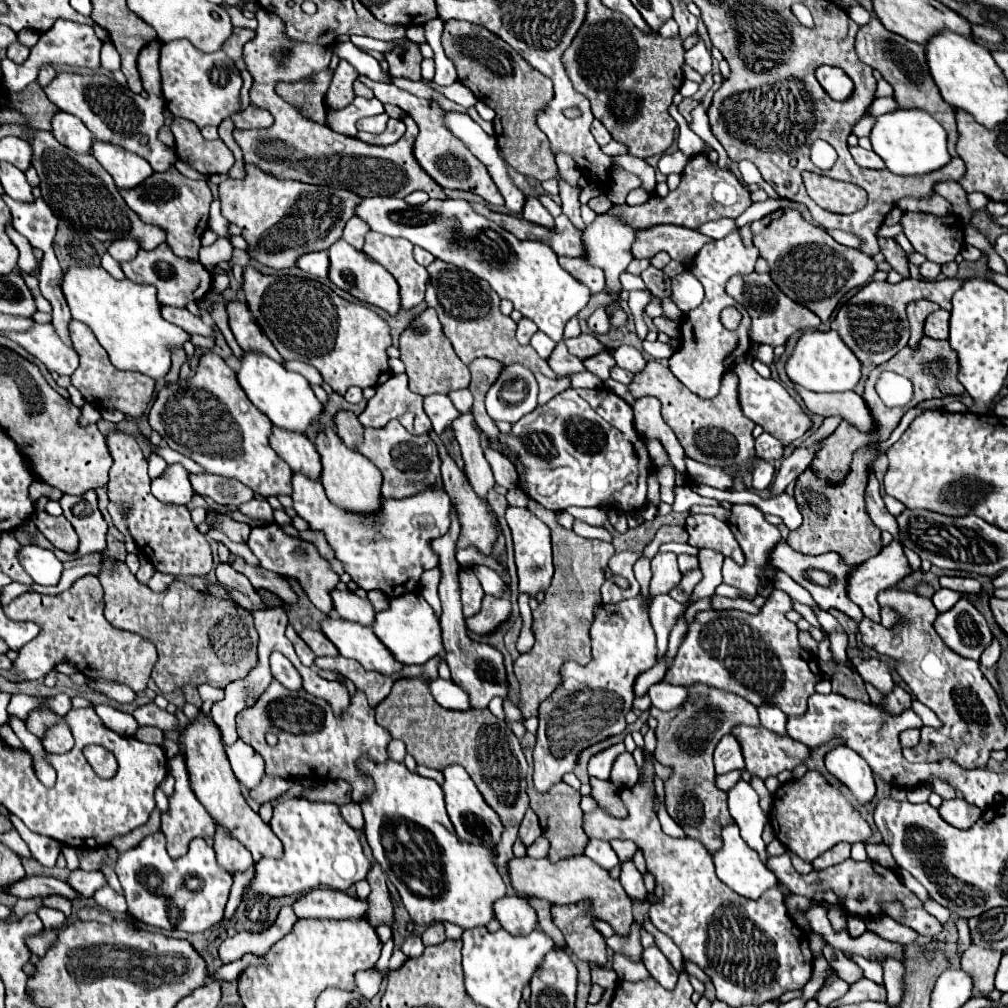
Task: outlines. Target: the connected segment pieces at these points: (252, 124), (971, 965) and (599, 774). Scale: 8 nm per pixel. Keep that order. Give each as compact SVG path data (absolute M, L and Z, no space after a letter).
M253 104L230 117L239 129L268 128L271 126L271 114Z
M971 945L961 957L961 967L973 977L975 991L979 991L985 997L995 989L993 977L997 973L997 965L999 965L1001 955L1003 955L1001 951L981 949L977 945Z
M615 743L603 751L599 751L597 755L593 755L589 759L589 775L597 777L597 779L609 779L609 769L613 765L613 761L617 759L617 755L621 755L625 751L623 743Z

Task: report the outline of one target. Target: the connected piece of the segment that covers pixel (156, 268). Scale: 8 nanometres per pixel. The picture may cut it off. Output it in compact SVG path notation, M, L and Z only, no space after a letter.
M161 243L153 251L139 249L137 257L133 261L123 263L121 269L123 269L125 277L131 279L131 281L155 285L161 305L179 307L179 309L185 309L187 303L191 303L191 301L201 301L211 291L211 281L213 281L211 273L201 263L195 263L195 261L181 259L181 257L173 255L171 249L165 243Z

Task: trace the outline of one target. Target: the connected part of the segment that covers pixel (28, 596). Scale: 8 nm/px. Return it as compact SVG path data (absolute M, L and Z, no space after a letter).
M95 575L79 577L67 591L59 595L41 595L35 591L27 591L13 599L7 607L3 607L5 615L9 619L37 623L41 625L41 633L25 647L21 647L19 657L15 661L15 669L19 675L3 673L3 677L7 677L9 681L33 681L41 679L57 663L69 661L87 679L107 679L113 683L127 685L135 693L145 691L151 679L153 665L157 663L157 651L153 643L145 637L113 627L105 619L103 607L103 589Z

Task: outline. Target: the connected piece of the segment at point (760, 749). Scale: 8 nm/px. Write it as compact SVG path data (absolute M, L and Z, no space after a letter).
M739 725L731 733L741 743L745 767L753 777L767 779L771 775L779 775L785 769L793 771L797 765L807 763L811 757L811 749L807 745L767 731L765 727L755 729Z

